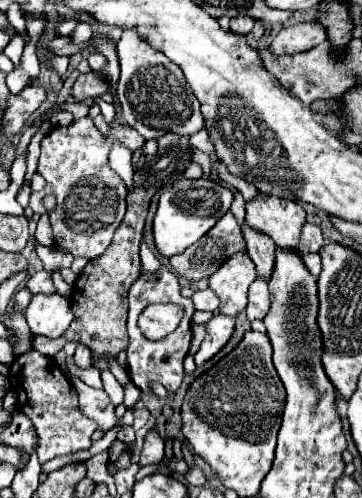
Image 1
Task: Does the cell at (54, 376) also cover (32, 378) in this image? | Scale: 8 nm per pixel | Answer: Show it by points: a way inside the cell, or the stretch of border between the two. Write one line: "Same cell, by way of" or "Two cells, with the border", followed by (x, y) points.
Same cell, by way of (48, 386)

